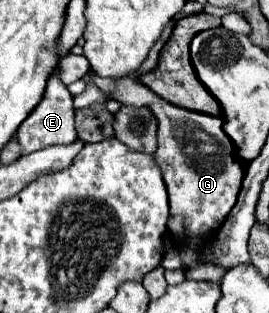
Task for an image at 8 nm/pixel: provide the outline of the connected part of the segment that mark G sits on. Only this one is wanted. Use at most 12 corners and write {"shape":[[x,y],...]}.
{"shape":[[129,76],[89,78],[149,106],[171,206],[167,230],[205,256],[247,164],[223,120],[181,110]]}

